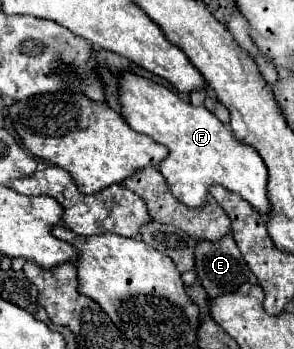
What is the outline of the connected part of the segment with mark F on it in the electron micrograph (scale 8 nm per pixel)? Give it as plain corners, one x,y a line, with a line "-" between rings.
121,72
119,78
119,104
125,122
155,142
167,146
169,154
159,162
159,172
165,176
169,192
185,206
203,206
207,202
207,190
213,184
221,184
227,190
239,194
261,214
269,214
267,198
267,170
255,148
235,140
233,132
221,124
205,106
193,106
181,100
169,88
141,78
133,72

